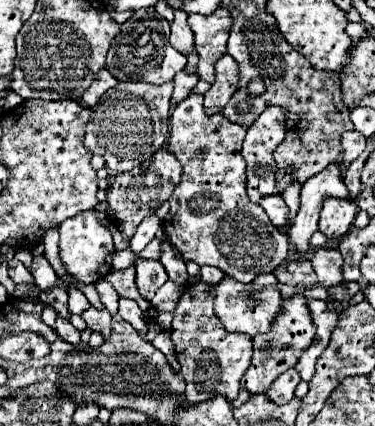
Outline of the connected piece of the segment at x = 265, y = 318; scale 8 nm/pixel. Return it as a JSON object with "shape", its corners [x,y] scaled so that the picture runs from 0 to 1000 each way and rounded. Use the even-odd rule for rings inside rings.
{"shape":[[[597,653],[576,690],[576,737],[613,779],[651,779],[683,789],[720,775],[736,742],[752,732],[752,695],[731,676],[693,681],[683,695],[688,714],[677,723],[656,718],[656,676],[619,653]]]}

